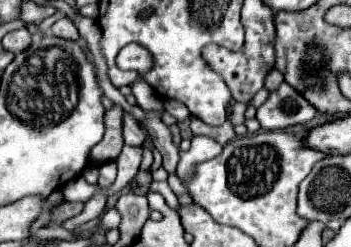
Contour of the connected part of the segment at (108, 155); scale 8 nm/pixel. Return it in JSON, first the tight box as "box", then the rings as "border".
{"box":[91,105,123,163],"border":[[[115,105],[111,111],[105,113],[105,137],[93,147],[93,153],[91,153],[93,163],[113,161],[121,153],[121,147],[123,147],[121,117],[123,117],[123,109],[119,105]]]}

